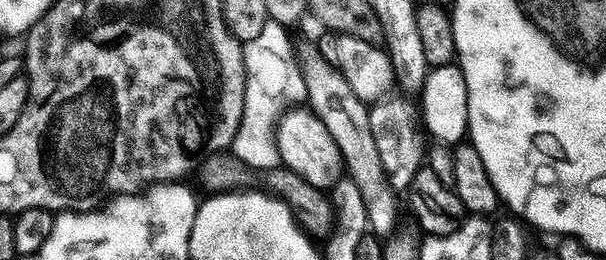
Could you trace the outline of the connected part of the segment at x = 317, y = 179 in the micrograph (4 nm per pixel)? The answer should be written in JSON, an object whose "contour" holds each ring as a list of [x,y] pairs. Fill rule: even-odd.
{"contour":[[[289,108],[280,116],[280,121],[276,128],[276,149],[280,156],[280,161],[287,169],[293,170],[302,180],[314,184],[314,188],[328,192],[338,184],[338,180],[345,177],[346,165],[343,155],[340,154],[338,144],[334,136],[330,134],[323,119],[311,108]]]}

